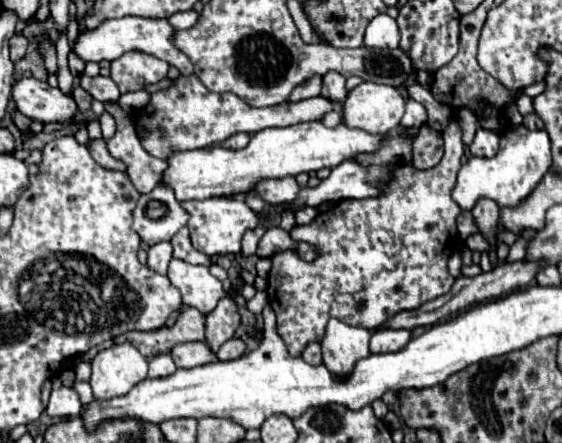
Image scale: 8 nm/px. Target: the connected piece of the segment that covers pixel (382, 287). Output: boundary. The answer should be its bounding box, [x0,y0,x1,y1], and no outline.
[267,119,463,357]

